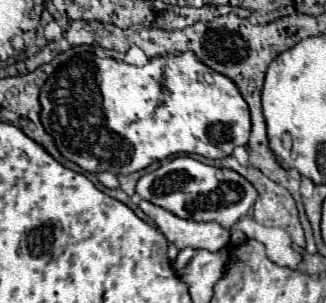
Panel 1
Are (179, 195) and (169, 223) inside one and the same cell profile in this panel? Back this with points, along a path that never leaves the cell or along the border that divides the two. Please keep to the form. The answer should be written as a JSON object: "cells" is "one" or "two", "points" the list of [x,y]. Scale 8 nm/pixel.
{"cells":"two","points":[[148,201],[156,204],[156,206],[160,206],[160,208],[165,208],[168,212],[172,212],[172,214],[176,214],[180,218],[199,222]]}

